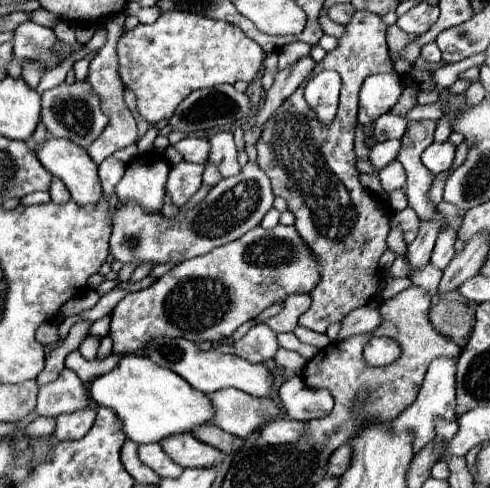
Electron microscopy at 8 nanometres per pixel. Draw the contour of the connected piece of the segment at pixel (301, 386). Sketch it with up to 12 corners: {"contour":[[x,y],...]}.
{"contour":[[301,376],[279,388],[287,418],[303,422],[327,416],[333,398],[311,390]]}

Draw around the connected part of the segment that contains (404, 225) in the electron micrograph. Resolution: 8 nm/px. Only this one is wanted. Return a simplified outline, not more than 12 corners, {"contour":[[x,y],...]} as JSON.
{"contour":[[411,208],[391,214],[391,226],[399,226],[405,242],[419,234],[421,222]]}

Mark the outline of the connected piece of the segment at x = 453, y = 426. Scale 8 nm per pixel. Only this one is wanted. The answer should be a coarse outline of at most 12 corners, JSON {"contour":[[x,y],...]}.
{"contour":[[439,422],[437,438],[447,442],[455,436],[457,422]]}

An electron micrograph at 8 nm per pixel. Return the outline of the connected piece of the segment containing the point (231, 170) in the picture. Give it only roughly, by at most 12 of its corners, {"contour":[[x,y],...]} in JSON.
{"contour":[[231,132],[209,140],[207,164],[215,164],[223,178],[241,172]]}

